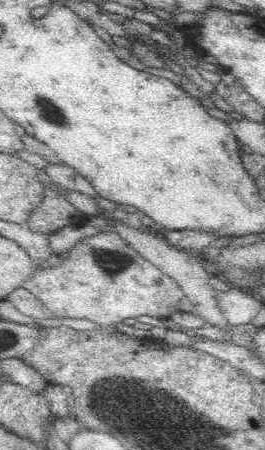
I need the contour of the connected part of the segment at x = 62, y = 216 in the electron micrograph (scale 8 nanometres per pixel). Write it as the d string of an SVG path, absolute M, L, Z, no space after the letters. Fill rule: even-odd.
M49 186L44 187L43 200L32 210L26 226L33 232L50 235L72 223L73 218L83 218L83 213Z

